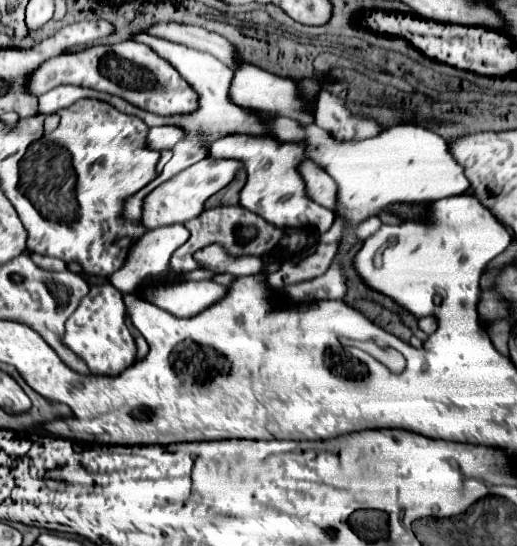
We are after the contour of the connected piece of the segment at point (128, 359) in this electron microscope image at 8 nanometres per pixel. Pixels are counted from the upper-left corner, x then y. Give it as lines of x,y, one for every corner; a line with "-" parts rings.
111,283
91,287
75,313
65,323
63,345
81,357
93,375
119,375
137,361
137,345
125,325
125,303
121,291

